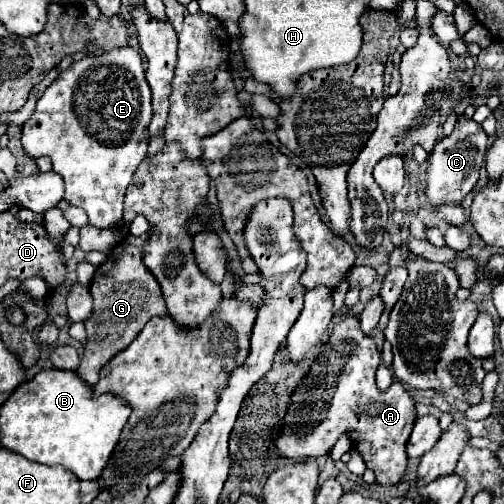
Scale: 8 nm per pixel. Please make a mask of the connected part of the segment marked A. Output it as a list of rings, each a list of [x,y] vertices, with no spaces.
[[[346,316],[336,324],[328,344],[290,400],[284,428],[292,430],[282,428],[282,436],[276,440],[278,454],[286,458],[322,456],[332,450],[342,432],[350,432],[354,448],[376,474],[376,482],[384,486],[400,482],[406,472],[406,442],[416,422],[416,410],[402,384],[392,384],[386,392],[376,388],[378,364],[380,352],[372,338],[360,330],[356,318]]]

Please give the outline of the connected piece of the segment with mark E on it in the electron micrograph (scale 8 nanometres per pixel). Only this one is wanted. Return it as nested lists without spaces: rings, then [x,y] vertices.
[[[124,48],[124,50],[112,50],[112,54],[102,54],[102,56],[94,56],[94,58],[82,58],[78,62],[74,62],[70,68],[66,68],[64,72],[58,74],[58,78],[46,88],[46,92],[40,96],[40,100],[36,102],[36,110],[32,114],[32,118],[22,126],[22,146],[26,150],[26,154],[30,158],[38,158],[38,156],[48,156],[54,164],[54,172],[58,172],[64,178],[64,186],[66,186],[66,194],[64,198],[72,204],[72,206],[80,206],[86,210],[90,224],[96,228],[112,228],[118,222],[122,222],[122,198],[126,192],[126,186],[132,180],[132,174],[136,172],[138,164],[144,160],[146,156],[146,148],[148,148],[148,122],[152,118],[152,106],[150,106],[150,90],[148,90],[148,82],[144,82],[144,66],[142,66],[142,58],[134,48]]]

